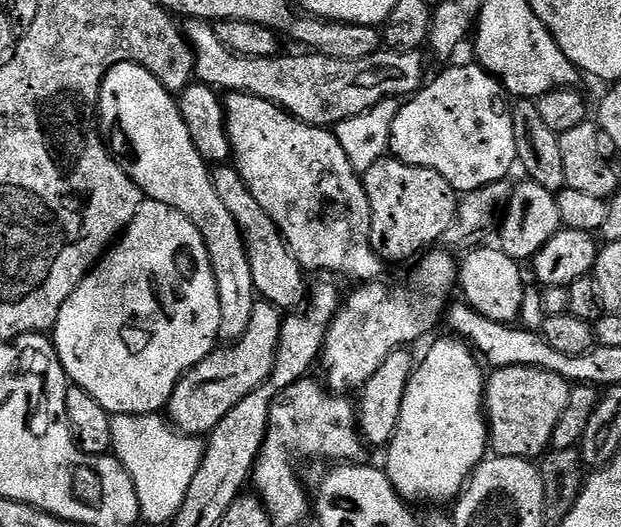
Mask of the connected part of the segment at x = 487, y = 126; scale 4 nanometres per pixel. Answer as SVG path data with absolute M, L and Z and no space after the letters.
M478 63L463 64L460 68L447 68L435 81L423 87L400 107L399 116L392 124L389 152L392 157L418 168L437 170L456 193L472 192L510 177L511 167L520 159L521 147L515 137L517 123L512 109L507 106L505 89L494 76L480 68Z

